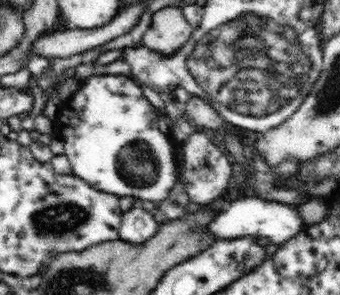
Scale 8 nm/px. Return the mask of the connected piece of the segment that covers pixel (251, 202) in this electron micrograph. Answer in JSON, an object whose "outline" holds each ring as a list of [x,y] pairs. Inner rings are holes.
{"outline":[[[245,197],[237,199],[225,211],[220,211],[219,216],[211,222],[209,231],[217,237],[217,240],[239,239],[243,236],[268,238],[271,243],[281,244],[289,238],[295,238],[305,228],[305,221],[302,218],[299,207],[282,204],[276,201],[264,200],[261,197]]]}

